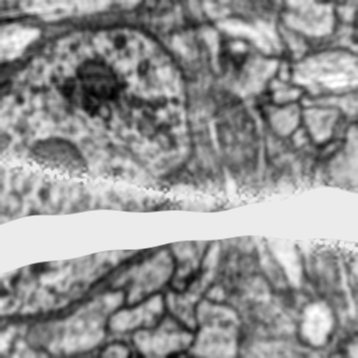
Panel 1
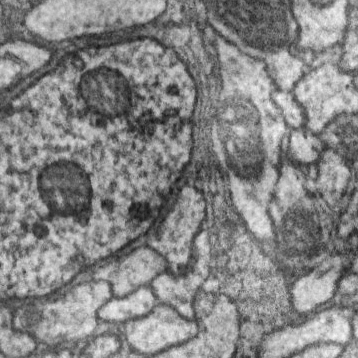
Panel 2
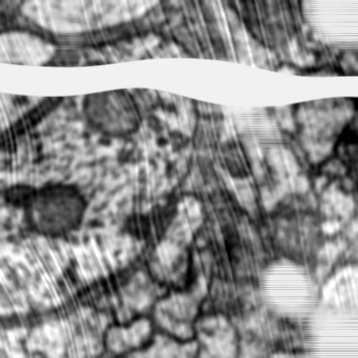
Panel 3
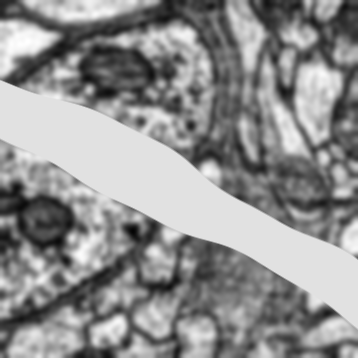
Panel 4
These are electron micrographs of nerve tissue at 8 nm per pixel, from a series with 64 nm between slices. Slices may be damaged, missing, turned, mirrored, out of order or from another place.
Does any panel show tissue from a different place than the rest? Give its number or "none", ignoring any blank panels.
none

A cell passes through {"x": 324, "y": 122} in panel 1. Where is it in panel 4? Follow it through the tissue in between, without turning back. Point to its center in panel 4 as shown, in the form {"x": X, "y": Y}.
{"x": 346, "y": 182}

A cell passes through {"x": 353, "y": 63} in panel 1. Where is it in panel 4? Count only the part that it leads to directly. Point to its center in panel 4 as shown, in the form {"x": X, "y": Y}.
{"x": 314, "y": 96}

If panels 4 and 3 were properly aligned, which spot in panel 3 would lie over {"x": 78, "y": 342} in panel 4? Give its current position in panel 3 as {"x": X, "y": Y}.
{"x": 96, "y": 345}

